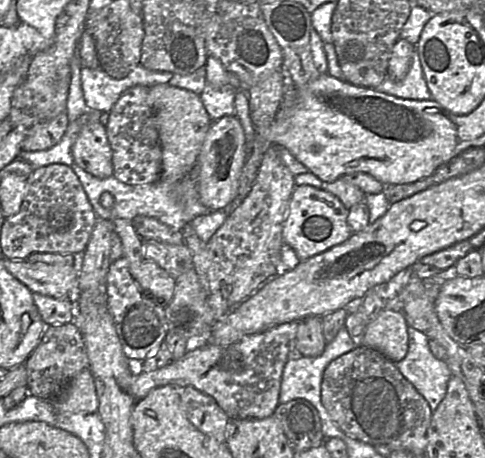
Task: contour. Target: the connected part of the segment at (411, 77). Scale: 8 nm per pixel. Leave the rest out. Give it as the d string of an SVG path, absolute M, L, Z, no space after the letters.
M416 50L412 55L410 67L404 79L400 81L394 81L389 76L387 76L384 81L374 89L379 92L390 94L403 99L432 99Z

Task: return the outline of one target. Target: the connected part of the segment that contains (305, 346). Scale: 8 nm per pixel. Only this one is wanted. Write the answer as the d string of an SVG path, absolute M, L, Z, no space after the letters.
M310 316L299 321L295 340L297 352L304 357L319 356L324 351L326 344L321 317Z

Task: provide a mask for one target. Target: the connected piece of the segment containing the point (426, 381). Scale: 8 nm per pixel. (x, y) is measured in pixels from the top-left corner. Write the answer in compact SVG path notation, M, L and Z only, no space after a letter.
M409 326L408 338L408 352L395 364L425 398L433 412L444 399L453 374L445 360L439 360L432 354L427 335Z

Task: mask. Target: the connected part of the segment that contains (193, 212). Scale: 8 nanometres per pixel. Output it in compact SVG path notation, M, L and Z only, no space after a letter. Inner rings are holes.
M75 163L70 168L79 179L98 219L113 221L118 218L132 222L136 216L142 215L156 218L174 231L181 231L195 218L205 215L210 211L216 211L210 210L200 203L196 183L198 172L196 166L189 176L178 183L168 183L164 180L164 176L160 175L159 179L155 182L139 185L125 184L114 176L105 179L97 178ZM105 192L110 193L114 197L115 203L112 209L105 209L100 203L99 198Z

